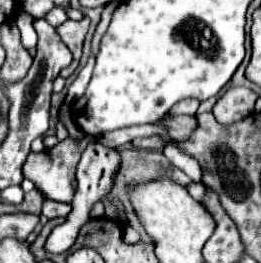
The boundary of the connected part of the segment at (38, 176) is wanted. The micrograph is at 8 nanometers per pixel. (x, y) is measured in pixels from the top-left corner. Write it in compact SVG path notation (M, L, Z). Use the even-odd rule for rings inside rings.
M66 138L42 152L30 152L22 166L24 176L32 180L48 200L72 202L72 178L88 140L90 138L82 138L82 142L76 144L72 138Z

